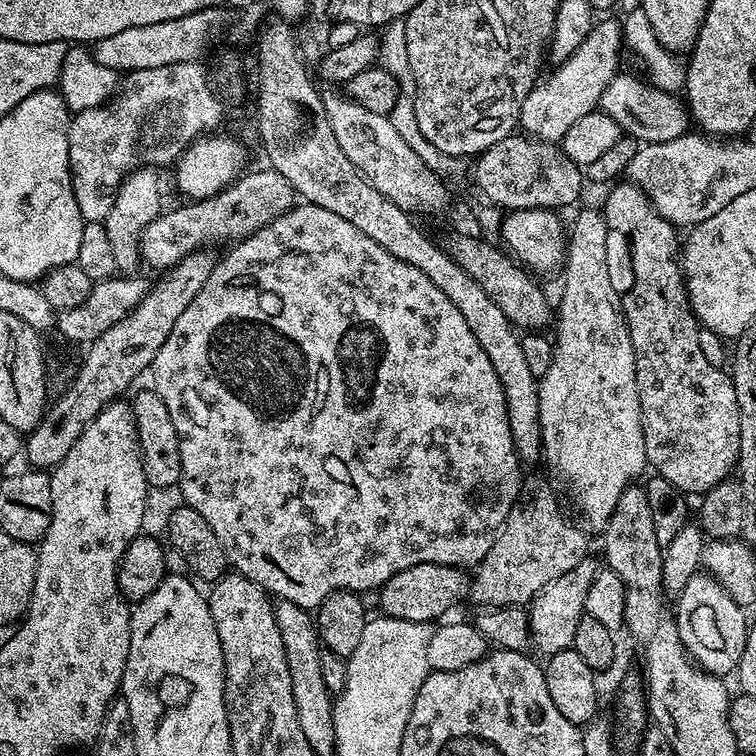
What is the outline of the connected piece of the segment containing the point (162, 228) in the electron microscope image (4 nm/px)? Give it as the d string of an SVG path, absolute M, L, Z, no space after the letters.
M271 166L263 167L257 172L245 171L234 183L227 184L218 194L208 196L205 200L184 202L181 208L161 211L160 216L154 218L146 230L142 230L141 261L152 268L167 270L192 252L216 246L212 244L227 245L229 242L245 240L274 218L289 212L297 199L295 190Z

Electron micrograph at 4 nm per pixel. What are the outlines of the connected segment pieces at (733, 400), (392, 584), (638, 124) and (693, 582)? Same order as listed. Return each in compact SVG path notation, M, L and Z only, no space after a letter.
M616 182L607 192L602 205L604 220L615 235L617 232L628 239L628 252L632 255L632 289L623 293L622 307L636 355L646 458L655 475L666 478L666 482L678 486L681 492L703 494L718 486L718 482L729 479L737 467L740 458L738 394L734 394L731 375L723 367L711 364L702 354L698 342L702 325L688 305L688 286L680 270L678 253L682 244L676 241L677 225L662 218L650 198L634 183Z
M419 563L394 574L379 589L378 596L383 615L423 624L435 621L434 618L466 600L470 591L471 579L463 569L442 566L440 563Z
M616 75L610 82L610 86L606 86L600 99L599 111L614 118L614 122L618 122L620 128L629 137L640 142L657 144L658 142L670 142L689 131L690 112L679 95L648 82L643 84L636 76L624 75Z
M704 570L686 582L675 600L674 615L680 637L697 665L721 678L727 677L727 672L735 673L740 666L742 650L746 650L750 627L742 605L718 583L715 576Z

